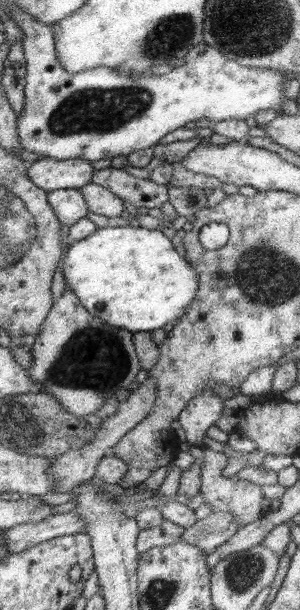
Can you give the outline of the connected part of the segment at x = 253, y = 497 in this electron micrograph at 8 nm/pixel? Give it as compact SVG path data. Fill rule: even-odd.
M205 447L203 450L204 459L201 463L201 479L202 486L200 489L204 502L211 504L212 512L230 512L241 527L247 526L262 516L268 511L263 508L263 498L266 498L257 484L247 484L241 482L235 476L234 478L226 478L222 470L228 464L227 456L223 452L215 452L212 449Z

